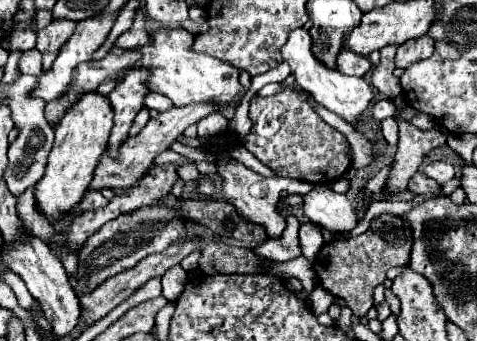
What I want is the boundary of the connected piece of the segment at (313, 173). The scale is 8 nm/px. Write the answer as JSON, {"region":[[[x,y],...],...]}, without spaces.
{"region":[[[293,75],[283,81],[285,89],[273,97],[253,97],[249,117],[253,121],[245,147],[279,177],[293,177],[309,183],[329,185],[339,179],[347,167],[349,143],[345,135],[329,127],[307,103],[307,95],[299,91]]]}

